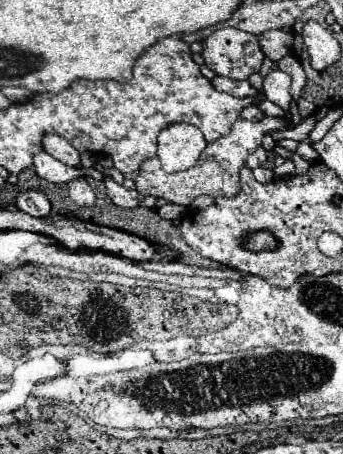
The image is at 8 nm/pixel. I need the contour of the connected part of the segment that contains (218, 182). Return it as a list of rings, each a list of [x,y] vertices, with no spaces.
[[[263,117],[261,121],[245,121],[239,119],[233,127],[231,133],[207,143],[207,147],[203,149],[203,153],[199,155],[199,161],[179,173],[165,173],[157,161],[157,157],[143,161],[137,177],[135,177],[135,185],[137,191],[141,195],[153,195],[153,197],[161,197],[165,201],[177,203],[177,205],[189,205],[195,197],[199,195],[209,195],[209,197],[233,197],[239,193],[241,185],[239,185],[239,169],[245,165],[247,155],[251,155],[259,145],[261,139],[265,135],[265,131],[275,131],[275,129],[285,129],[287,121],[283,117]]]

